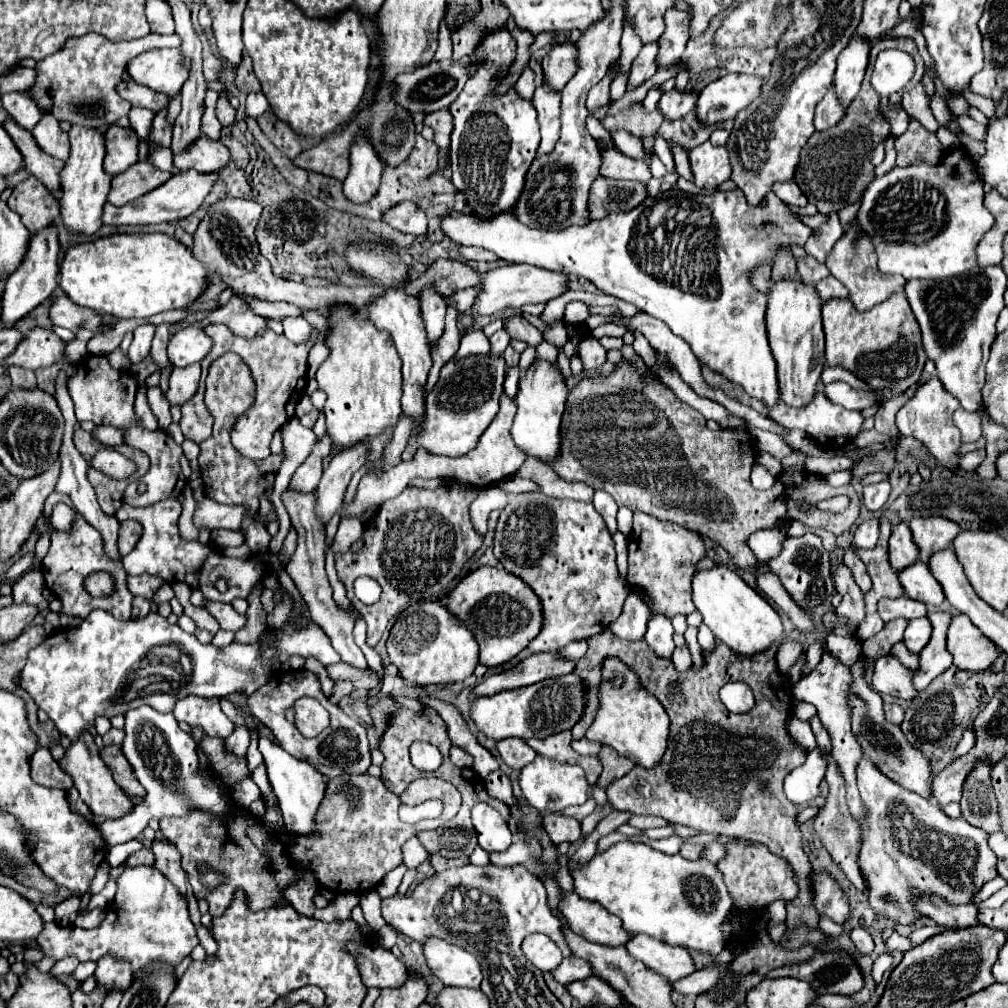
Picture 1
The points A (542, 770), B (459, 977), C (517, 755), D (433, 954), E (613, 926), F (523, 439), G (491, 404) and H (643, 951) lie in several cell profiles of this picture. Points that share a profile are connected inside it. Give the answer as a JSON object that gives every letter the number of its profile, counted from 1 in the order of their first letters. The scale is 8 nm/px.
{"A":1,"B":2,"C":3,"D":2,"E":4,"F":5,"G":6,"H":7}

